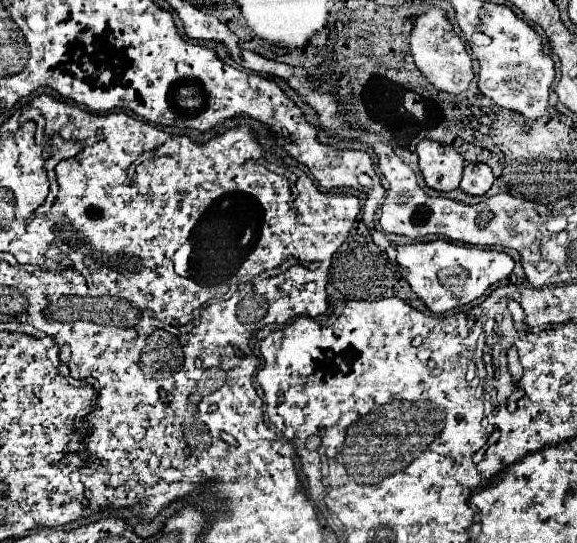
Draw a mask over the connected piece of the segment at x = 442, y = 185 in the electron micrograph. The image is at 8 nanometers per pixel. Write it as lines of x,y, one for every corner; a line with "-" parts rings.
421,141
417,147
419,169
427,187
435,191
453,191
461,183
463,157
447,145

